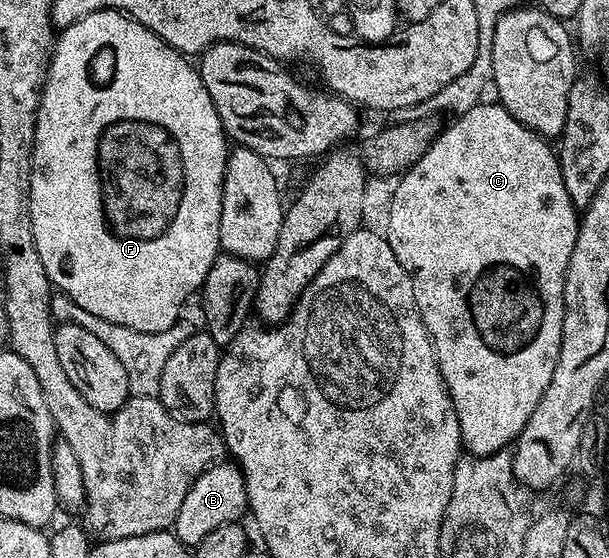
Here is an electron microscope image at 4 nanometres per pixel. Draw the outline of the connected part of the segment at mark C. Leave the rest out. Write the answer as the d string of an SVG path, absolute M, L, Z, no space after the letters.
M498 103L485 104L475 104L471 109L458 114L454 118L455 122L432 141L427 154L398 178L399 186L391 197L391 210L387 213L387 229L385 228L387 242L389 247L393 247L393 255L397 255L397 263L405 267L409 283L413 283L413 295L419 314L425 323L427 334L435 343L435 358L457 411L462 448L472 457L488 457L490 453L504 452L508 446L518 441L521 431L529 423L529 415L537 411L537 403L541 403L545 387L549 387L553 379L563 334L565 275L569 259L573 255L573 243L577 243L580 222L575 205L569 199L569 191L565 191L565 179L561 175L559 158L552 142L513 119L505 106Z

